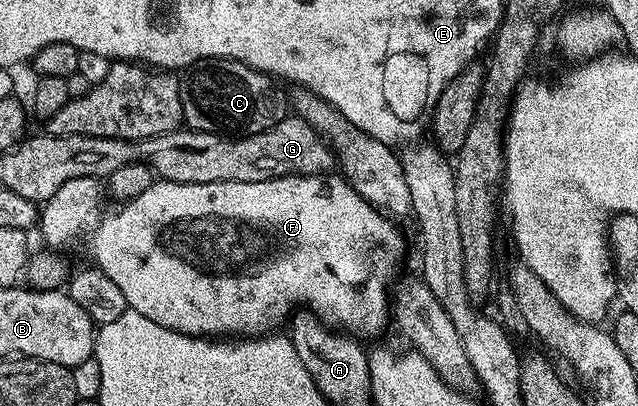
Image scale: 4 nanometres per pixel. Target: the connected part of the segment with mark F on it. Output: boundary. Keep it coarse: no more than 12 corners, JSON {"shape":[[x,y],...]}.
{"shape":[[340,175],[158,183],[97,224],[101,180],[39,212],[88,228],[126,305],[188,336],[298,306],[391,316],[394,221]]}

